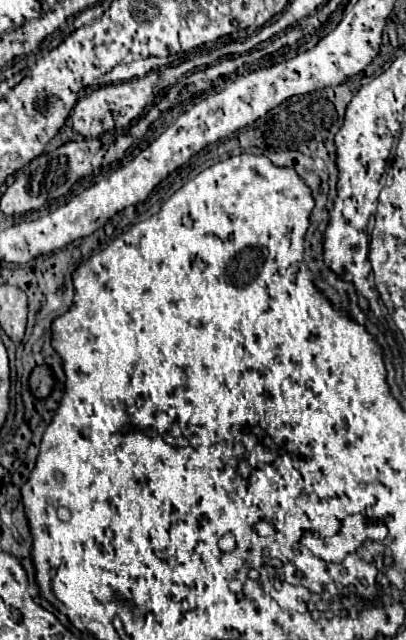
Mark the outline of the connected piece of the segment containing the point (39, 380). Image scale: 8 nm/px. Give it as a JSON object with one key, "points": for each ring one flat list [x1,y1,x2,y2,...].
{"points":[[41,365,41,367,35,367,33,373,31,373,31,379,29,379,29,385,31,385,31,391,37,399,45,399,51,395,53,391,53,385,55,385,55,379,51,375,51,369,49,365]]}

